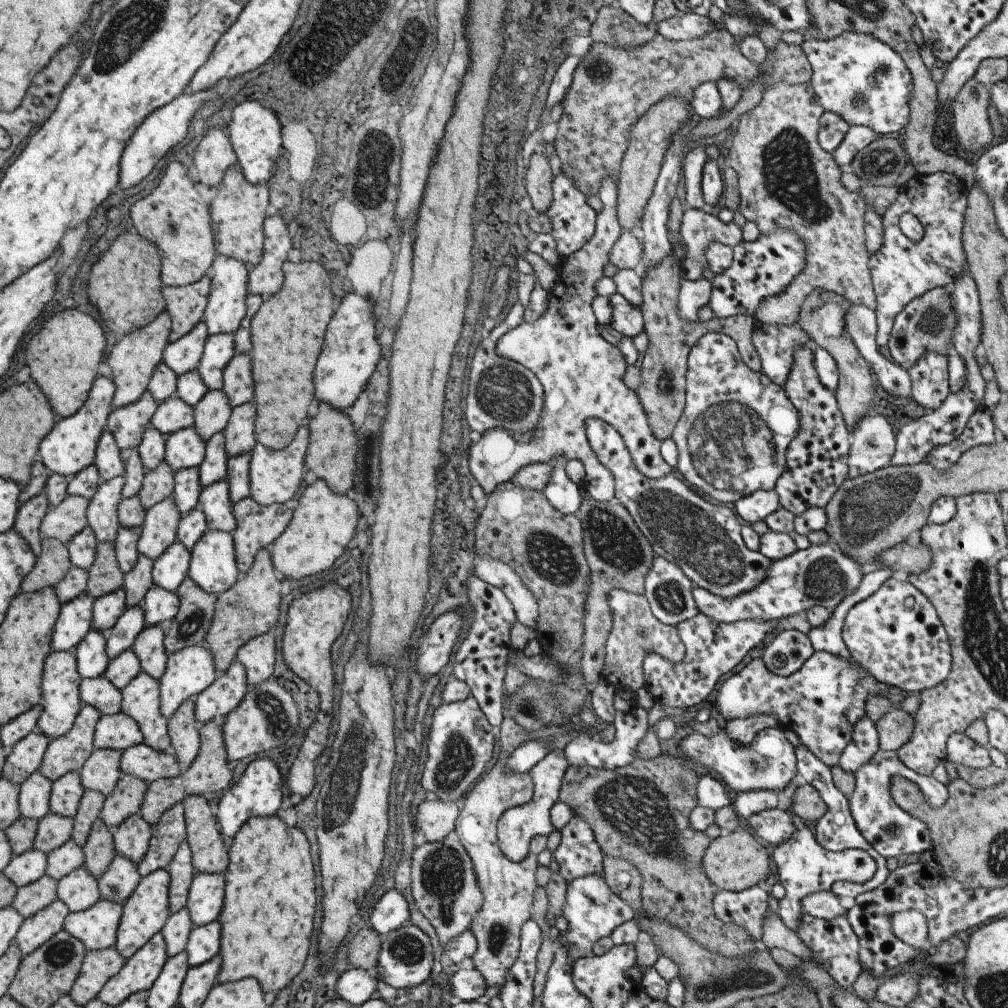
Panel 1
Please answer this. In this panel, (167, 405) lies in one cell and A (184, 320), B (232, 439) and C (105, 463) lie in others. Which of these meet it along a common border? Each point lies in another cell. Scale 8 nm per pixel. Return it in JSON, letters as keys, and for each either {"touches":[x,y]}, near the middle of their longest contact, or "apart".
{"A":"apart","B":"apart","C":"apart"}

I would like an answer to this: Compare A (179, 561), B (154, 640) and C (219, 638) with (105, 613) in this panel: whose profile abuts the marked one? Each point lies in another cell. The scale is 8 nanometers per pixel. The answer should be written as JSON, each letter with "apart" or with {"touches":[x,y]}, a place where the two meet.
{"A":"apart","B":"apart","C":"apart"}

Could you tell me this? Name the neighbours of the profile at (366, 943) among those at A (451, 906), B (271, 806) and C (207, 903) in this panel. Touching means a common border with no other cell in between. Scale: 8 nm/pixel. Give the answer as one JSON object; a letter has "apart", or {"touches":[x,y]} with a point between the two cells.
{"A":"apart","B":"apart","C":"apart"}

